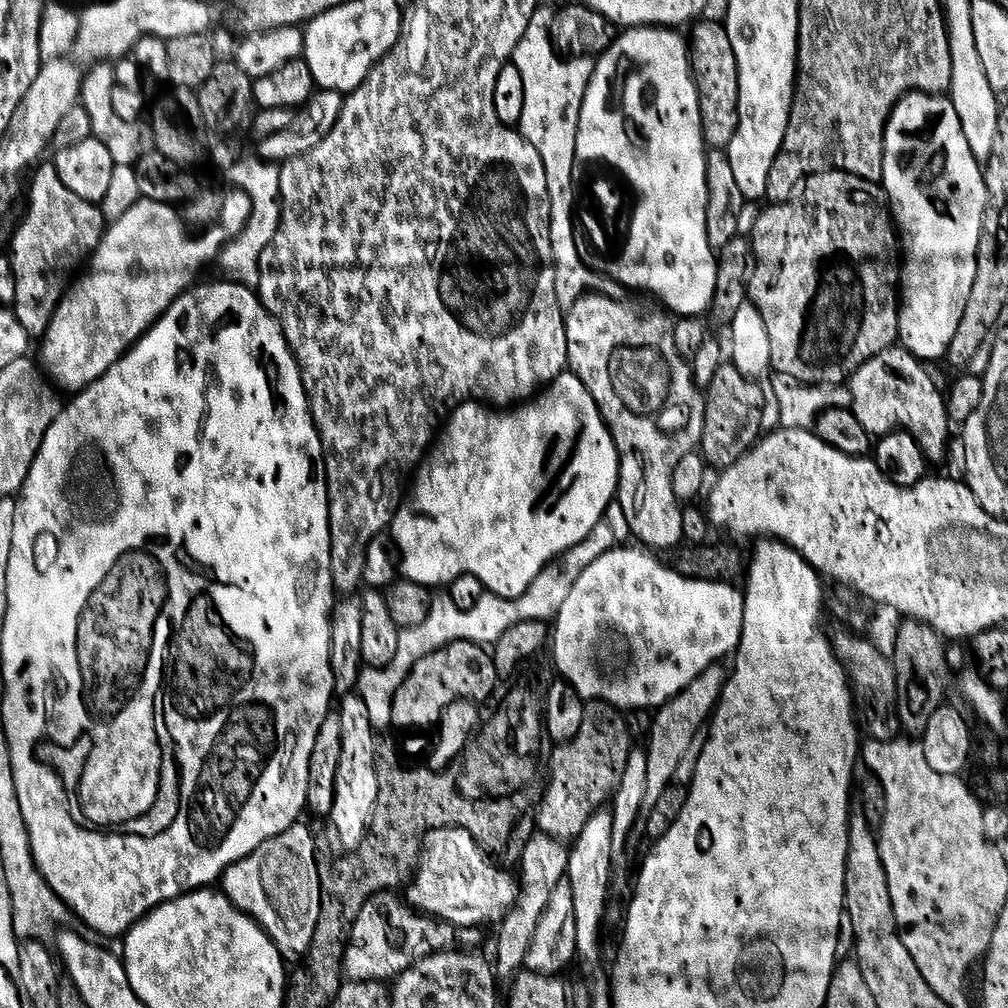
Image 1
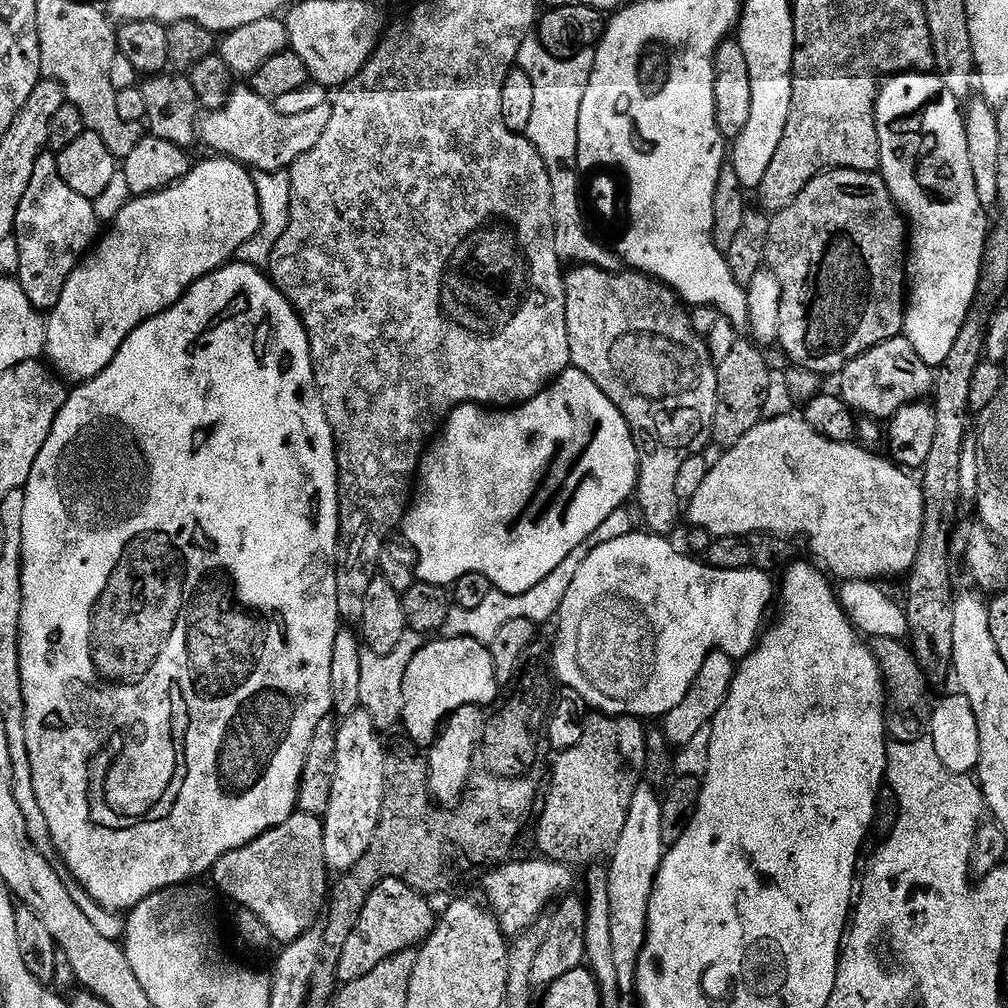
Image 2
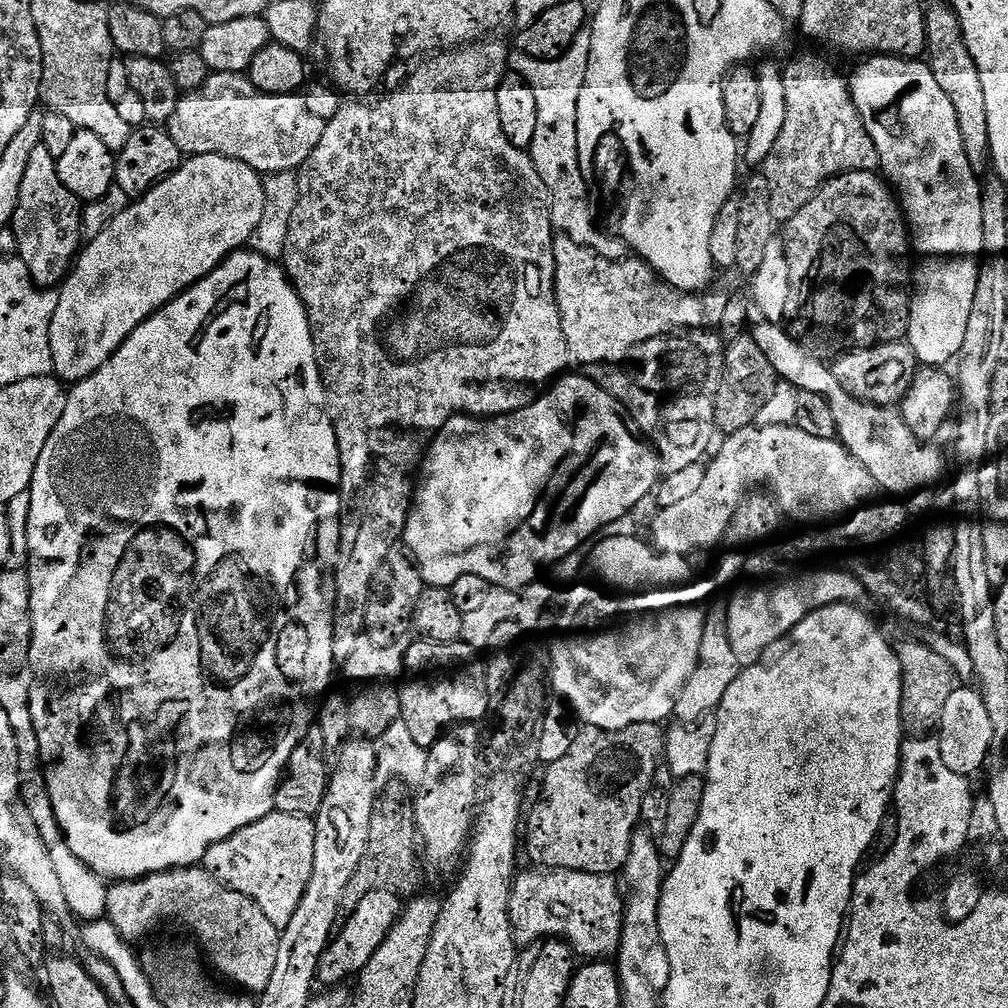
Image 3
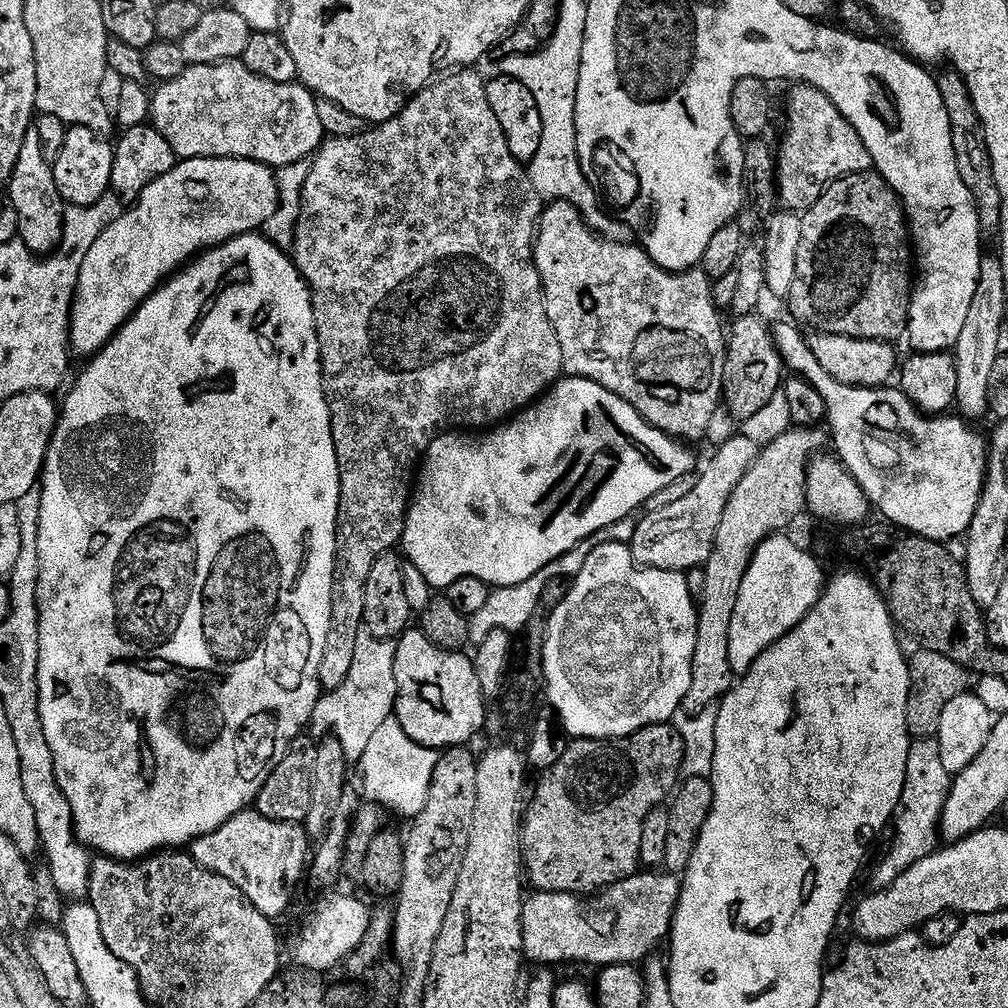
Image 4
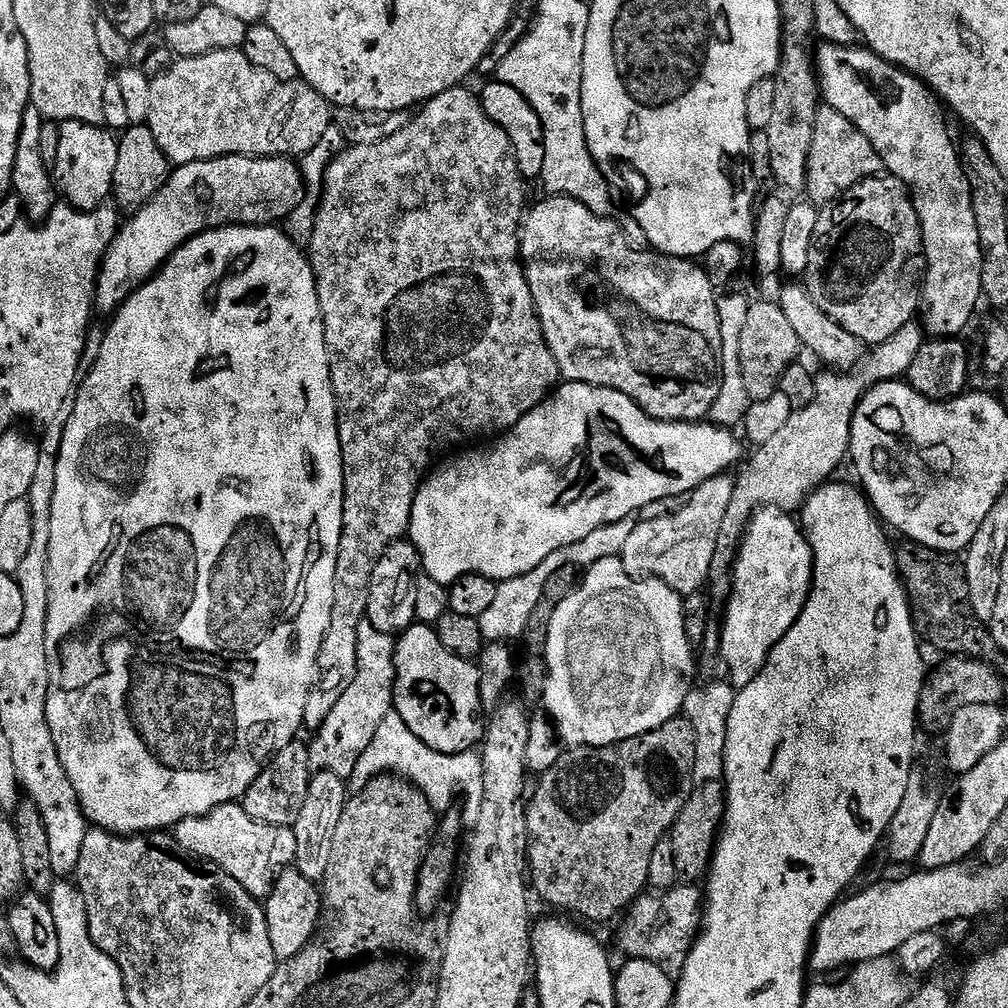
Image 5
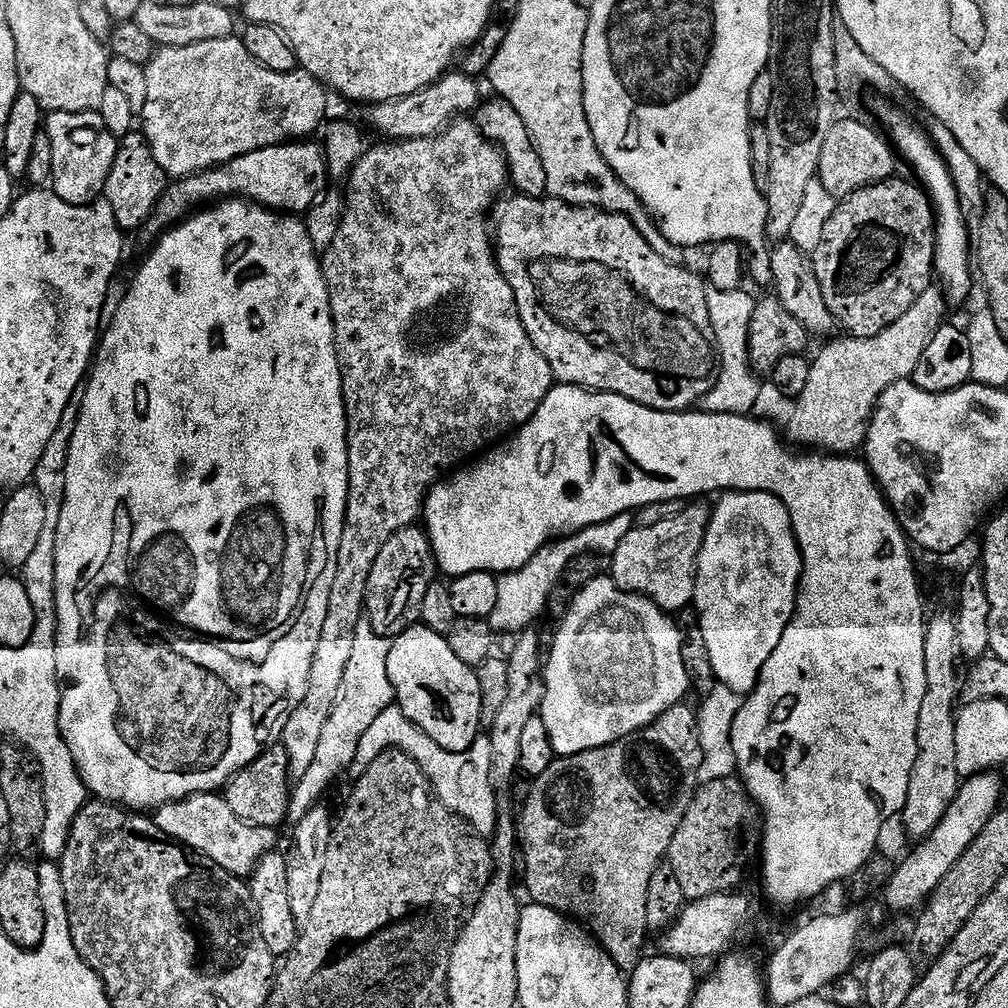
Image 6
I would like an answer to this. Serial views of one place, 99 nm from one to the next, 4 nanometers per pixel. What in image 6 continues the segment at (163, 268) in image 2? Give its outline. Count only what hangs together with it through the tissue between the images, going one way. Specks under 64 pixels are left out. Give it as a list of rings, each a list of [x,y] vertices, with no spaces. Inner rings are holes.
[[[312,142],[275,144],[234,158],[230,163],[221,164],[218,168],[196,172],[193,176],[185,176],[169,183],[164,189],[163,198],[156,204],[156,211],[152,213],[151,227],[167,229],[185,219],[193,210],[225,198],[243,198],[284,214],[307,213],[313,202],[324,195],[329,187],[328,182],[330,183],[321,145],[308,143]]]

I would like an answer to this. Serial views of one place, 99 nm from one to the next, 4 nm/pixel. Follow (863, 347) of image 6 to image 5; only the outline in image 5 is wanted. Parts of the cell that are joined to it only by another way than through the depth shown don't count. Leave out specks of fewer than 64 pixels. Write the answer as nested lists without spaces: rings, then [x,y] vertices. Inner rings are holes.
[[[913,322],[902,326],[894,338],[875,345],[865,355],[859,370],[851,374],[844,370],[824,370],[824,373],[819,373],[816,376],[814,400],[805,408],[793,410],[790,418],[779,428],[778,434],[772,435],[765,445],[753,451],[748,465],[747,460],[743,465],[744,473],[735,477],[730,506],[726,506],[726,514],[716,532],[714,562],[710,562],[706,585],[713,601],[727,601],[732,592],[732,569],[752,515],[759,508],[780,508],[789,514],[795,513],[795,508],[796,511],[803,509],[808,497],[817,488],[835,477],[832,475],[839,470],[840,463],[849,459],[851,422],[865,392],[884,380],[901,379],[907,373],[910,362],[914,362],[914,354],[918,354],[925,339],[925,329]]]

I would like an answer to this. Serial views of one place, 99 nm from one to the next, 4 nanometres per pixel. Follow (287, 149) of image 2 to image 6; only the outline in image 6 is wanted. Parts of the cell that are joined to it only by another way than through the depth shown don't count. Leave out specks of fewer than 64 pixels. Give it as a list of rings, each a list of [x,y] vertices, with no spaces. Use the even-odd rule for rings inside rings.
[[[235,35],[210,42],[194,42],[194,46],[160,48],[144,72],[147,95],[142,113],[142,135],[158,166],[162,166],[165,176],[169,178],[207,172],[210,168],[230,163],[234,158],[275,144],[303,141],[311,137],[308,136],[311,132],[319,133],[326,120],[324,111],[328,108],[329,93],[325,85],[303,70],[266,70],[266,66],[259,64],[246,50],[243,39]]]

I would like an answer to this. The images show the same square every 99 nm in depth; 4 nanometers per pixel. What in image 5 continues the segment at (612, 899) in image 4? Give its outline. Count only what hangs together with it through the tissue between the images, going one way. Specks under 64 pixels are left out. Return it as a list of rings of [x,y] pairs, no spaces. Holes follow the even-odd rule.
[[[684,882],[668,889],[663,895],[641,895],[631,905],[630,911],[627,913],[628,921],[620,928],[620,948],[625,952],[623,955],[633,960],[655,960],[657,962],[669,962],[668,960],[674,959],[675,956],[683,957],[702,927],[702,892],[701,889],[699,892],[696,888],[699,887]]]

